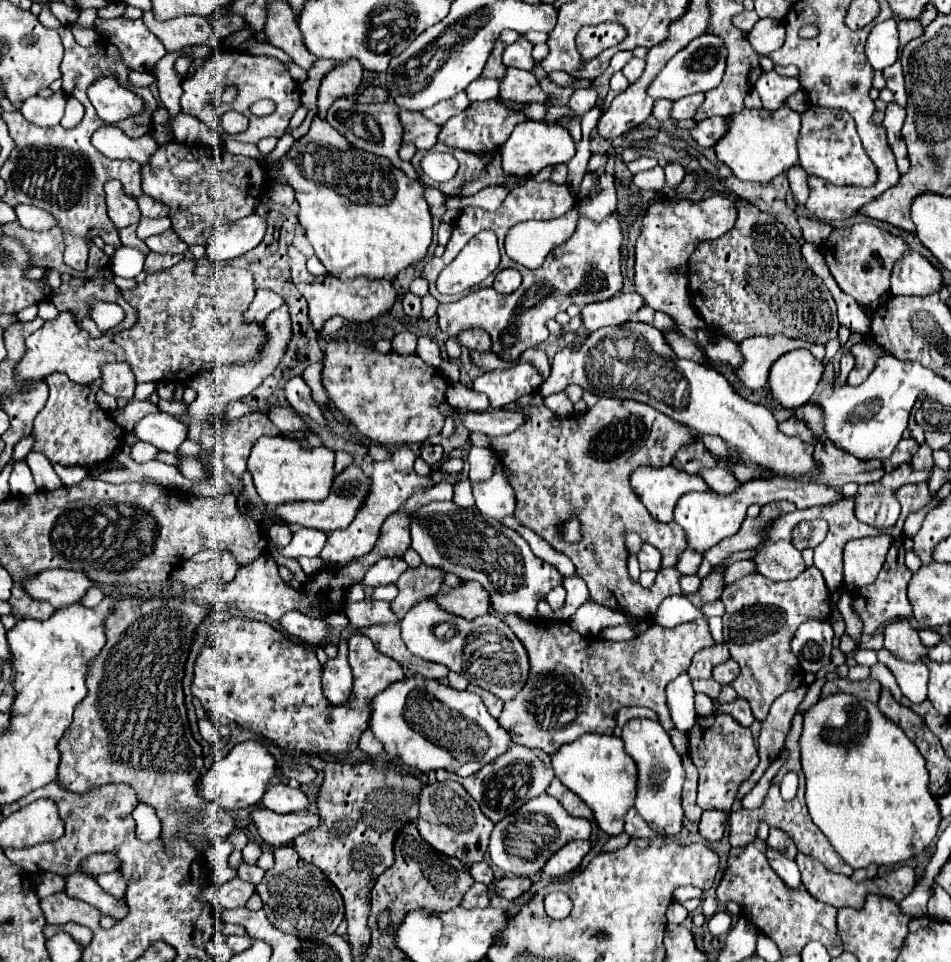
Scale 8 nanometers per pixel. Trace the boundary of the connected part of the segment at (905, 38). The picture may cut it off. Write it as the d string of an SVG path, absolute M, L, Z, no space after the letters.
M901 20L898 22L899 31L899 51L901 52L905 45L916 37L920 37L926 31L921 23L913 20Z

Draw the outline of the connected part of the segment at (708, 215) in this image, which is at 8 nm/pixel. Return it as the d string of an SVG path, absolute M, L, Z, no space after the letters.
M714 195L708 197L708 201L664 201L662 197L654 197L650 199L650 205L646 209L646 215L642 219L642 229L640 229L640 237L636 239L636 263L634 263L634 285L636 285L636 293L642 295L642 299L646 301L646 305L650 305L654 311L664 311L668 313L676 325L680 327L690 327L690 329L710 329L706 327L706 323L702 321L702 317L698 317L698 311L694 309L690 295L688 295L688 277L682 275L682 271L686 269L688 257L690 253L696 249L696 245L700 241L706 239L718 239L722 237L726 231L730 231L734 227L738 211L734 209L734 201L726 195Z

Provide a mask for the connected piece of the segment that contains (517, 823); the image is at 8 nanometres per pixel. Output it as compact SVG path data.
M544 793L494 825L490 837L490 857L492 863L498 865L506 875L532 877L542 871L542 865L546 865L546 861L558 849L562 849L562 845L574 839L590 839L590 833L590 821L572 817L554 797Z

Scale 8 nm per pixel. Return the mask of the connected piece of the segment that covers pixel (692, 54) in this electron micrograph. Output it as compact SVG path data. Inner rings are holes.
M706 33L706 35L692 39L682 51L678 51L668 61L668 65L658 73L658 77L648 87L648 93L654 99L662 99L662 97L664 99L680 99L686 95L700 93L700 91L706 93L720 85L720 81L724 77L724 69L726 69L726 45L722 45L720 37Z

